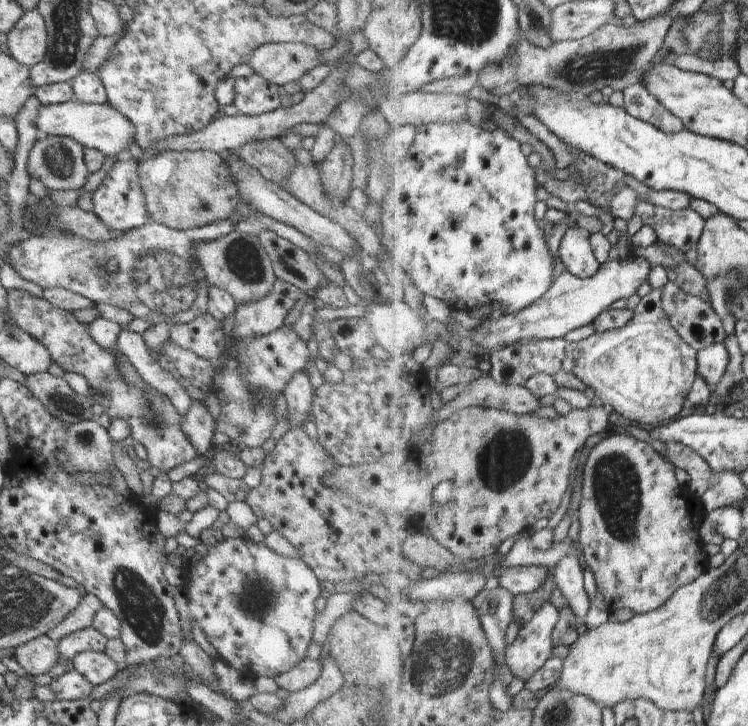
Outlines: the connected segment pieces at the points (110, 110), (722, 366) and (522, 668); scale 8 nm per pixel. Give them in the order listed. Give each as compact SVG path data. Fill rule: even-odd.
M78 100L41 106L37 112L36 130L40 134L70 137L78 144L98 149L105 157L116 156L128 149L130 142L135 142L136 127L112 105L91 105Z
M726 343L712 344L699 351L700 375L702 375L714 389L722 382L728 372L731 354Z
M547 602L527 625L520 627L517 639L507 650L506 668L528 682L554 654L553 634L560 619L558 607Z

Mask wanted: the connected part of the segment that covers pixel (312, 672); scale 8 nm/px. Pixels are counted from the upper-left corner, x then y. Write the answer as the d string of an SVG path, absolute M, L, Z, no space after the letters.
M306 658L293 669L278 675L274 679L280 688L295 693L312 686L319 679L322 669L318 659Z

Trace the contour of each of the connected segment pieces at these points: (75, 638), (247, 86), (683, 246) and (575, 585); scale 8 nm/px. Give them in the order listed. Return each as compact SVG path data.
M92 626L67 634L57 642L59 662L47 672L48 676L54 679L64 673L66 663L76 654L84 651L105 652L106 645L107 638Z
M258 73L236 78L233 104L243 115L254 116L276 110L281 106L278 87Z
M643 198L637 201L636 215L641 216L645 224L655 230L658 240L684 253L692 248L698 250L707 226L707 219L691 206L677 211Z
M575 555L563 558L554 570L555 581L563 590L576 616L581 620L586 618L590 610L590 594L584 586L584 570L582 562Z

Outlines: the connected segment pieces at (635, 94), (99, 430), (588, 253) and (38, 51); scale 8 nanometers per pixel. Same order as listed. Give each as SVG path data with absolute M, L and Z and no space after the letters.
M644 82L624 90L624 99L624 107L631 115L652 123L663 132L674 134L686 129L684 121L652 96Z
M95 419L80 421L70 425L61 451L68 454L68 467L72 471L102 474L106 470L112 476L115 465L111 441L107 430Z
M568 229L559 254L565 268L583 279L596 276L603 265L596 256L591 236L584 236L580 230Z
M37 9L25 12L7 36L12 57L20 64L30 68L47 58L45 20Z

